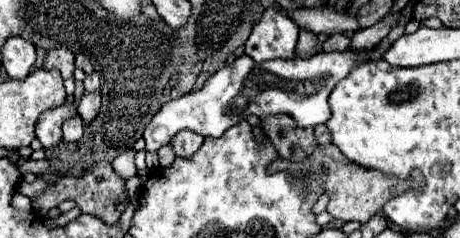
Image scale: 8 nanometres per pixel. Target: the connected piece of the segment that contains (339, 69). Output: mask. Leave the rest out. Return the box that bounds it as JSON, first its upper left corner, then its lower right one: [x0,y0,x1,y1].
[143,49,371,151]

